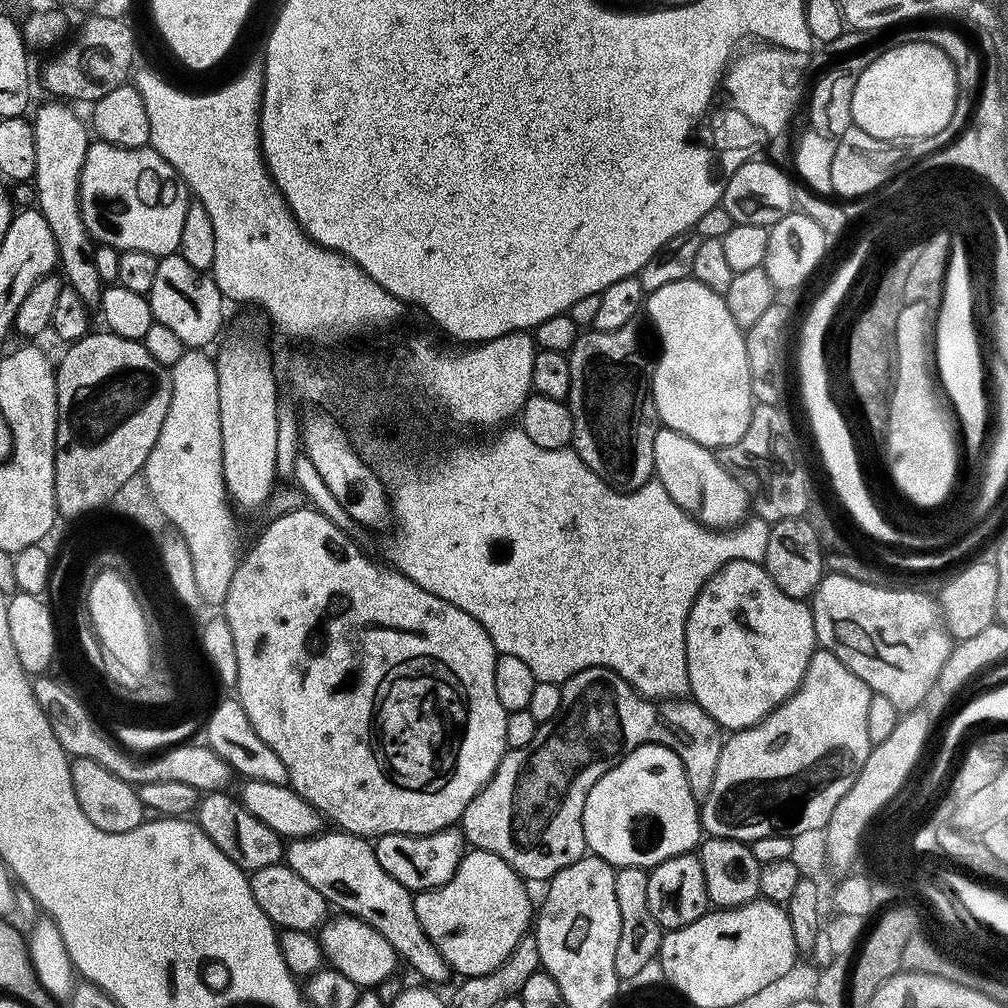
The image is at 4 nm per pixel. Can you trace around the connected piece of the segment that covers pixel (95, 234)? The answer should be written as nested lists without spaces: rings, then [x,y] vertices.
[[[105,140],[89,143],[86,162],[80,175],[80,213],[86,230],[97,245],[114,247],[119,253],[126,250],[146,250],[146,254],[171,256],[182,242],[182,224],[186,222],[186,210],[190,193],[180,175],[150,146],[143,148],[119,148]]]

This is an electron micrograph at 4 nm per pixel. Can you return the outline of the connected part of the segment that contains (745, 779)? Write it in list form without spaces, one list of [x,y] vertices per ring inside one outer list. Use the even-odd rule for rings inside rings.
[[[817,650],[812,653],[810,662],[806,666],[806,674],[798,686],[796,693],[786,702],[782,702],[773,712],[762,722],[758,722],[749,728],[743,728],[740,732],[733,732],[720,745],[718,754],[718,770],[714,773],[714,782],[710,786],[710,794],[706,794],[699,801],[700,806],[700,826],[708,836],[717,836],[718,838],[730,838],[731,840],[743,840],[753,842],[752,840],[764,840],[767,836],[785,836],[791,838],[806,830],[825,829],[830,822],[830,816],[841,801],[842,796],[854,786],[855,779],[858,778],[859,771],[862,770],[863,763],[873,749],[874,745],[870,742],[870,734],[866,734],[866,714],[870,707],[870,698],[873,695],[872,689],[854,674],[834,654]]]

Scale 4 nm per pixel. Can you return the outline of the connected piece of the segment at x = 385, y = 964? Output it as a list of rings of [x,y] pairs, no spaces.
[[[347,914],[333,915],[319,929],[318,939],[325,961],[337,972],[346,974],[346,978],[350,978],[350,982],[354,982],[361,990],[375,989],[380,986],[376,984],[390,979],[396,972],[398,957],[394,946],[390,946],[390,942],[386,942],[386,938],[382,938],[374,926],[358,918]]]

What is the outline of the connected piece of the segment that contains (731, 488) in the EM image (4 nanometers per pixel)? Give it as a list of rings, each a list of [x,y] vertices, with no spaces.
[[[657,427],[654,434],[655,479],[686,510],[693,520],[699,520],[706,528],[723,530],[733,527],[749,515],[750,505],[744,487],[720,465],[720,457],[713,449],[694,442],[686,434],[673,428]]]

